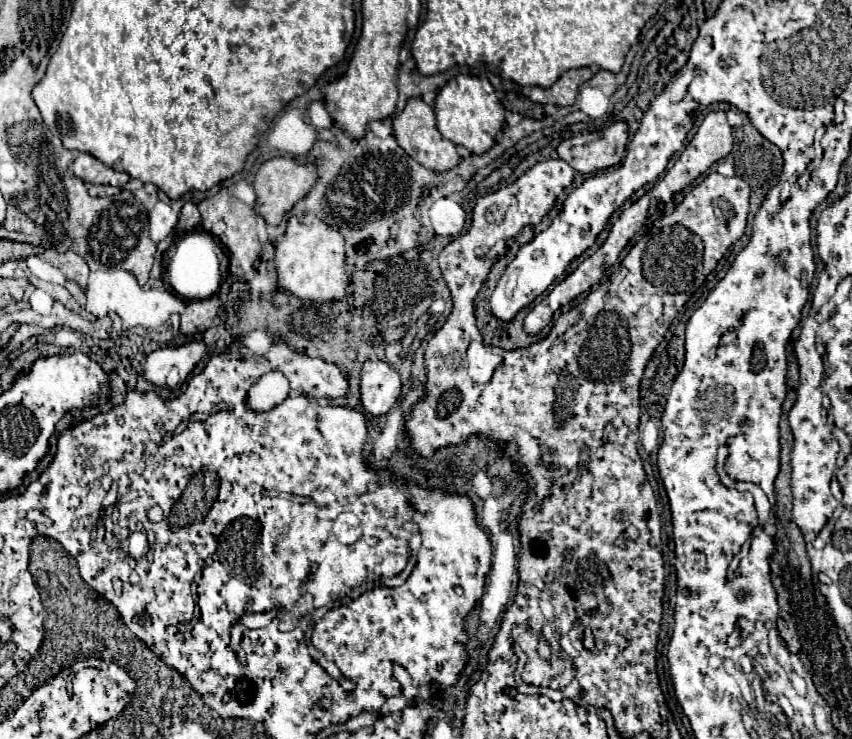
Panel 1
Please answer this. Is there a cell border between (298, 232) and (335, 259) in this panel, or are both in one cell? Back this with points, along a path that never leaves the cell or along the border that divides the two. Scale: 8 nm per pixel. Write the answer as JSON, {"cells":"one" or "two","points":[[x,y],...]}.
{"cells":"one","points":[[313,249]]}

